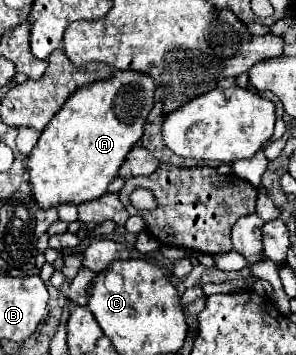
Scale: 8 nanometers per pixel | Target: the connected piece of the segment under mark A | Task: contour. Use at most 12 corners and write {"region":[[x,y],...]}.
{"region":[[155,81],[75,91],[29,153],[41,209],[105,195]]}

